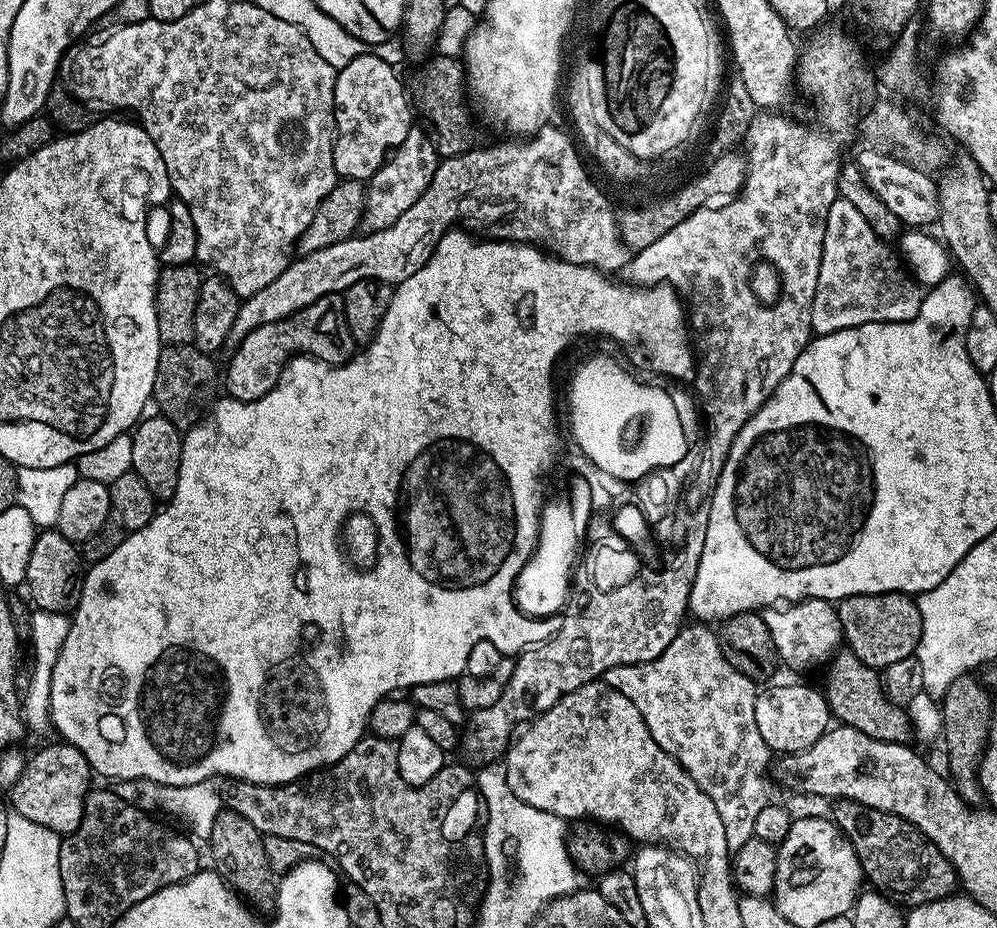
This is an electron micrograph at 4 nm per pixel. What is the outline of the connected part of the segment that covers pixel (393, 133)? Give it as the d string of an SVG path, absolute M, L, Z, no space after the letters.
M371 54L354 58L339 69L334 86L334 114L336 141L334 142L334 170L345 180L367 182L384 165L392 149L414 127L414 108L410 96L404 93L399 71L382 58Z

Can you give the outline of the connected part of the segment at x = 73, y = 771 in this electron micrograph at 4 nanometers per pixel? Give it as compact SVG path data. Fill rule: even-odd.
M67 742L55 743L48 744L45 748L38 749L32 757L30 755L27 757L18 782L14 782L10 789L10 795L12 795L10 808L15 815L26 818L38 826L46 826L46 830L57 834L67 834L78 830L78 822L82 822L84 817L84 799L88 797L90 791L88 779L93 779L94 773L88 764L87 758L73 744Z

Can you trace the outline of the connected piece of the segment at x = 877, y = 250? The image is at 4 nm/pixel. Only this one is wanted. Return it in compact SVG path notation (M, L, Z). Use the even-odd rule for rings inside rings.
M837 199L830 206L830 214L826 218L826 234L824 249L818 270L818 290L812 303L813 333L825 336L843 328L853 328L863 324L893 324L912 320L918 314L922 299L921 289L915 279L906 271L899 255L891 252L889 245L870 230L866 218L858 214L858 206L851 202Z

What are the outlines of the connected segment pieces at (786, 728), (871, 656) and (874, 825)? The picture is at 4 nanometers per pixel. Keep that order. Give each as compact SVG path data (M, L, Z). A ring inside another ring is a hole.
M780 684L777 688L768 688L759 693L754 706L754 718L758 722L758 730L766 746L776 754L795 754L814 746L818 738L822 738L830 727L828 699L819 687L807 688L804 684Z
M907 592L858 594L836 604L843 641L860 661L871 668L885 670L890 664L915 655L922 634L922 614L916 600Z
M838 800L831 807L832 823L851 840L864 866L864 879L875 891L904 906L947 900L957 891L956 871L950 861L910 822L853 800Z

